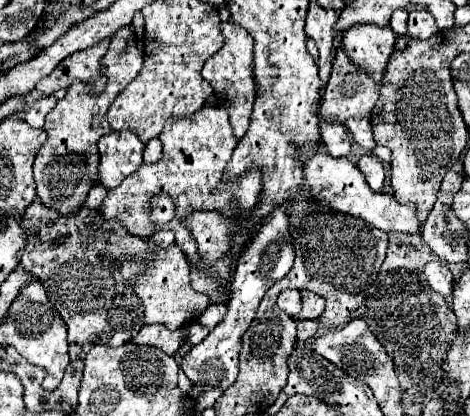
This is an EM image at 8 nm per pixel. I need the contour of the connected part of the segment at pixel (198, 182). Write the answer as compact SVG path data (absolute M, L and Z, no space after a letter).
M204 107L200 113L188 119L168 119L164 131L160 133L160 141L164 145L162 159L158 163L142 163L134 175L128 176L116 189L110 189L104 203L100 205L100 213L104 219L118 219L128 233L138 237L151 237L158 227L149 219L150 200L156 193L168 193L176 203L176 217L162 225L162 229L172 229L175 243L186 253L186 257L194 263L200 261L196 257L196 241L192 233L182 225L182 219L194 211L220 211L222 215L238 215L250 213L262 191L260 171L250 171L246 177L234 183L222 183L222 173L226 163L232 157L234 147L238 145L236 135L228 123L228 113L222 107Z

